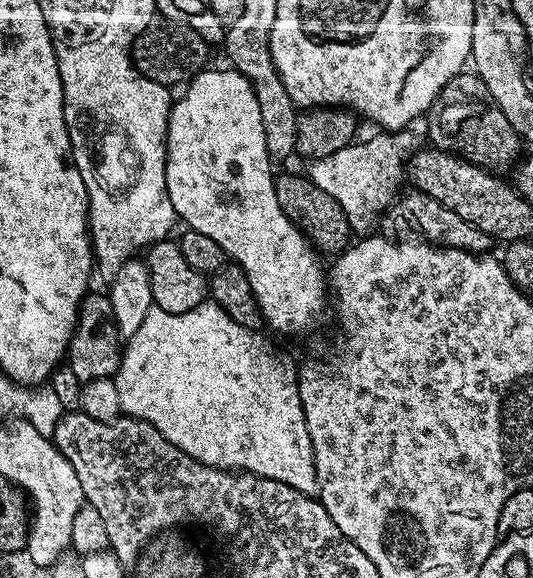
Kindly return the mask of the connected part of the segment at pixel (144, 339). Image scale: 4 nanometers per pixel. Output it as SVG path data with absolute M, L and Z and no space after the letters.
M213 300L201 302L196 308L179 314L164 312L164 308L153 305L144 316L143 324L125 343L122 363L118 366L118 373L113 377L116 392L120 394L122 414L152 424L165 440L170 440L172 444L183 449L188 456L194 457L200 464L214 466L218 470L245 472L268 480L280 480L280 484L288 484L296 488L296 492L304 492L311 496L317 495L316 464L312 452L312 440L308 436L308 424L304 420L304 408L300 404L298 372L295 363L292 364L286 360L284 355L277 354L260 335L261 333L244 328L244 324L236 324L236 320L232 320L232 316L228 316L228 312L224 312L224 308L217 306Z

